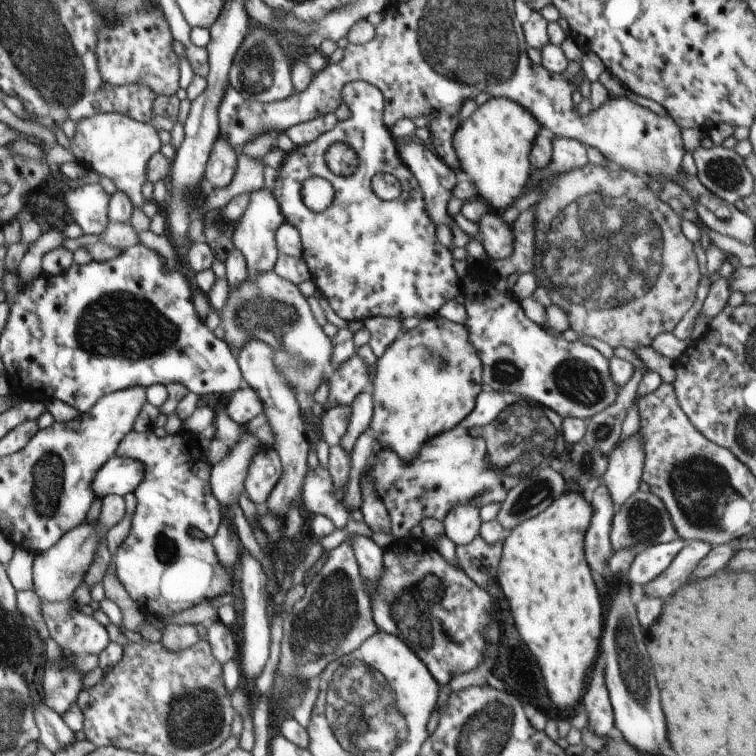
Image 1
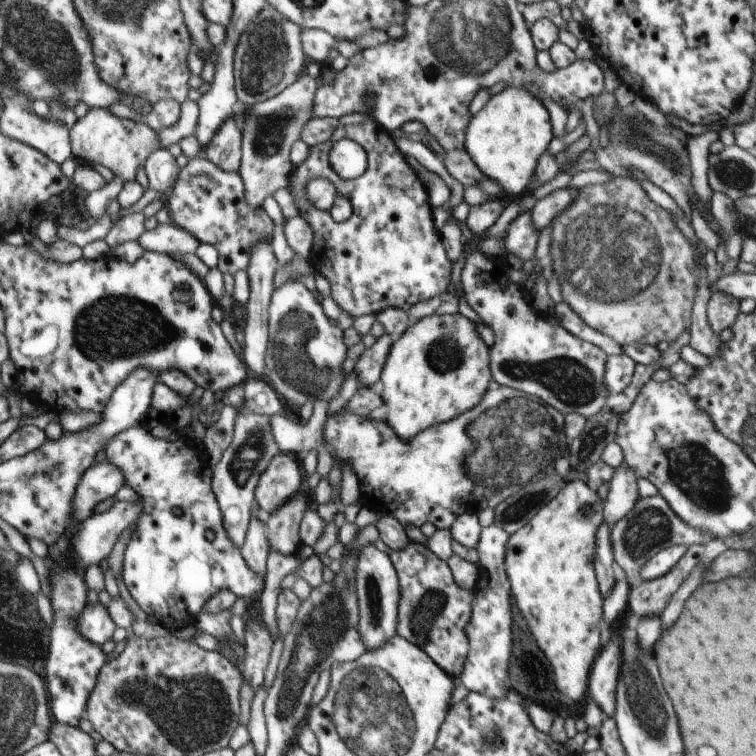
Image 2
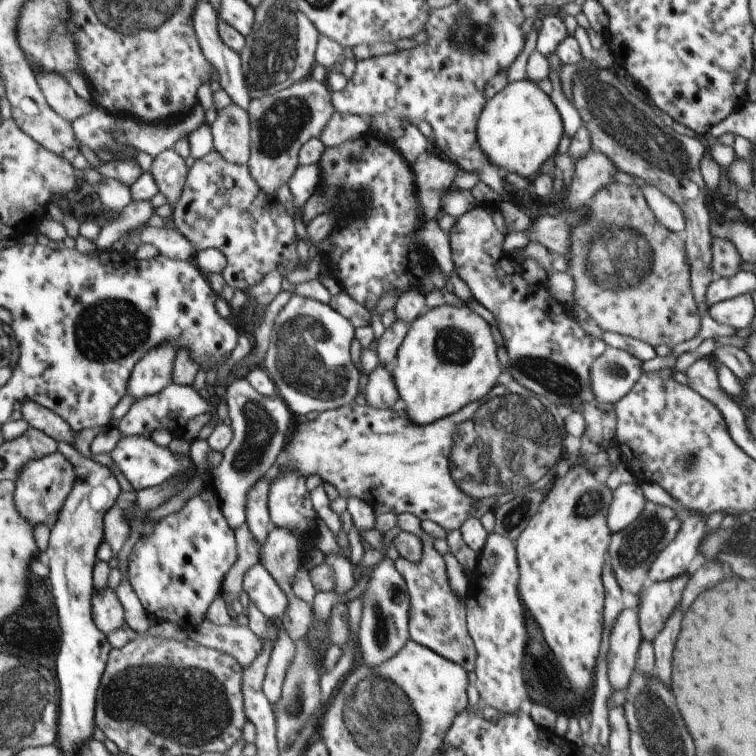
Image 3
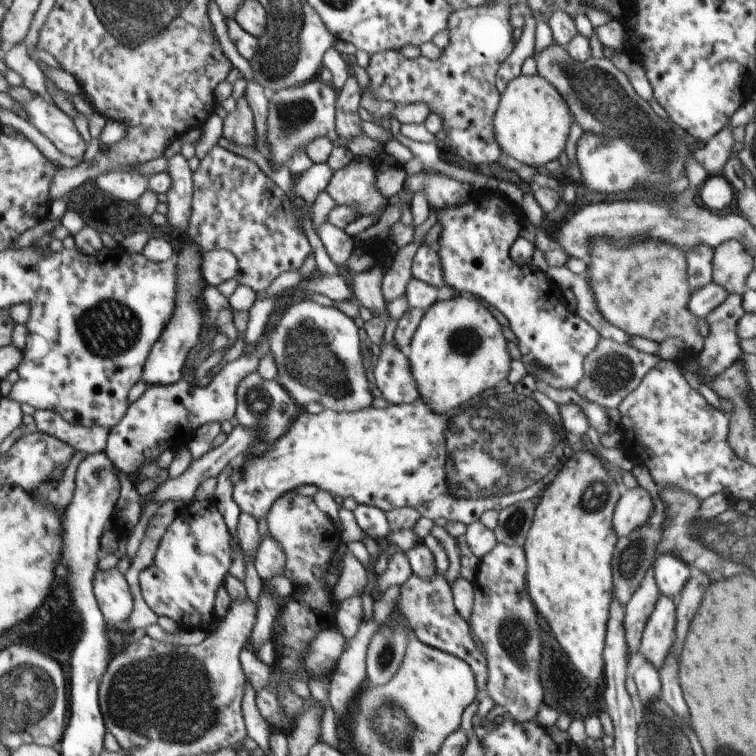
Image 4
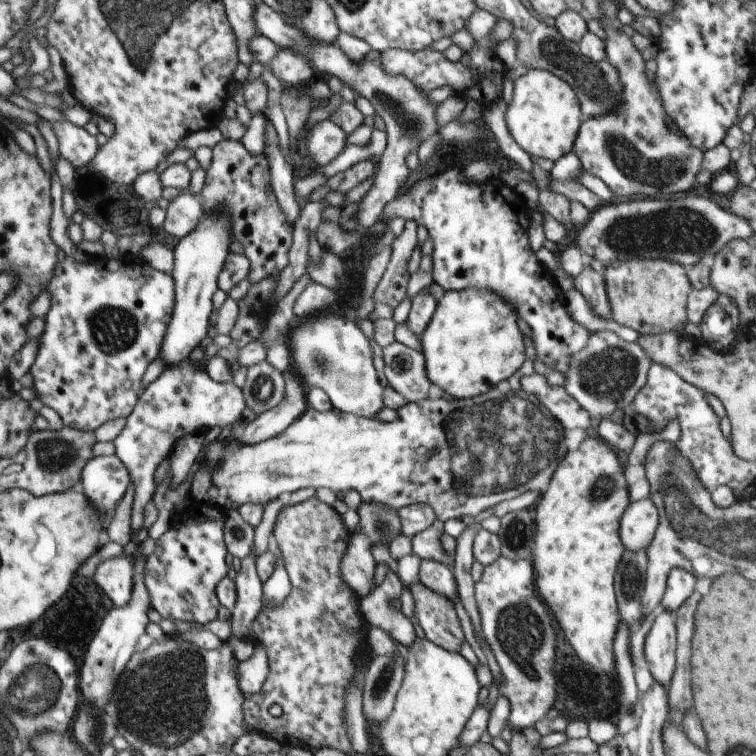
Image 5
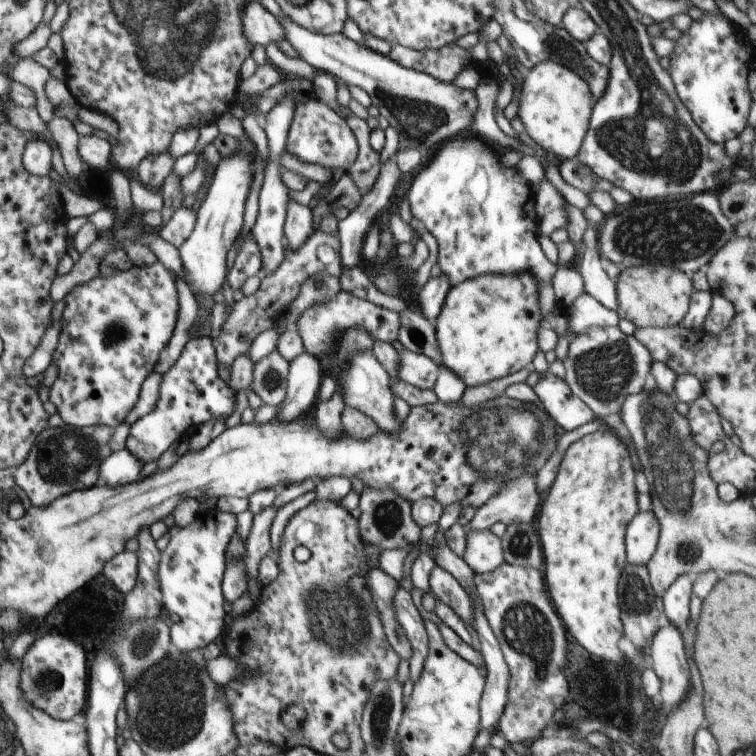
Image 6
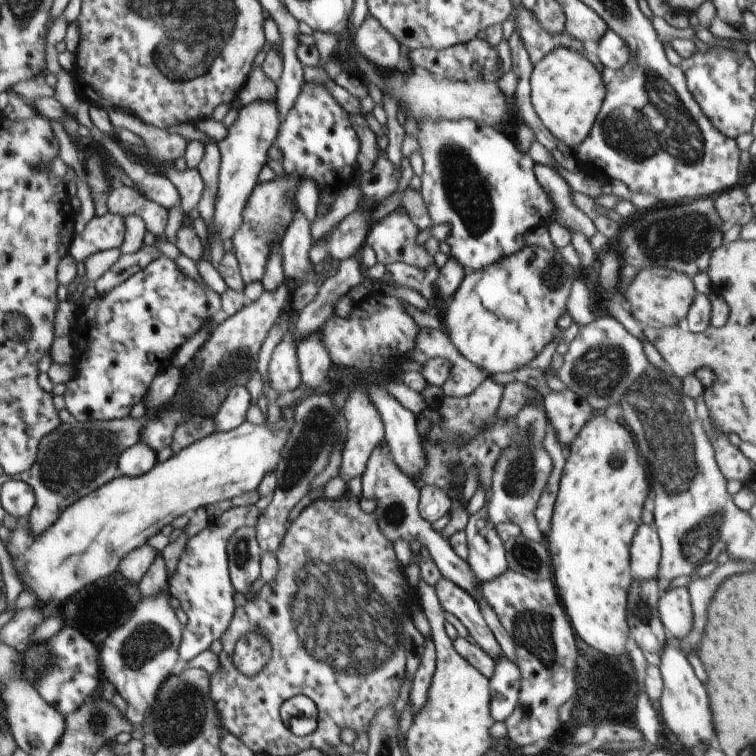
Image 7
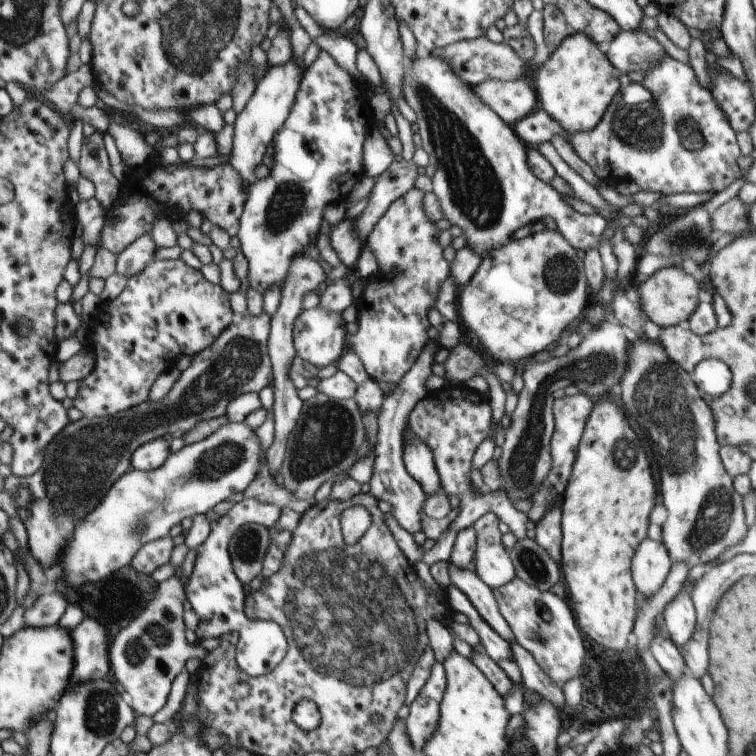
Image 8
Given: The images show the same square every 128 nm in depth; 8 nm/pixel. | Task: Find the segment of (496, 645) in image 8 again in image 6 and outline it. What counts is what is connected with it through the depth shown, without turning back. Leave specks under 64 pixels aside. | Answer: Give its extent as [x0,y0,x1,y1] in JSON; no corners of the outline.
[429,565,475,627]

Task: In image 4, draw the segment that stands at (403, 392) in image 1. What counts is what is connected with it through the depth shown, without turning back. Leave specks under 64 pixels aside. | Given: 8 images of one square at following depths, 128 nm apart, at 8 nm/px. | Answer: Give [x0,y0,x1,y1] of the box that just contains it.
[407,294,512,413]

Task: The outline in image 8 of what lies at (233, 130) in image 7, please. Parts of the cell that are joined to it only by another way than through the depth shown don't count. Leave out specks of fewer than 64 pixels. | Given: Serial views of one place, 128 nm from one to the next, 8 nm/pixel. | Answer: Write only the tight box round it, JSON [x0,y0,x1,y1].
[230,59,303,188]

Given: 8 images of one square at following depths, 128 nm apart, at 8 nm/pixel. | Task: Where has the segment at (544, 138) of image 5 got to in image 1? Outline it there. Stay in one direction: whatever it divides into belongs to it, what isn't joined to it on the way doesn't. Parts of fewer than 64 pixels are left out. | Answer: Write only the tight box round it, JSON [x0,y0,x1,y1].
[453,97,541,213]

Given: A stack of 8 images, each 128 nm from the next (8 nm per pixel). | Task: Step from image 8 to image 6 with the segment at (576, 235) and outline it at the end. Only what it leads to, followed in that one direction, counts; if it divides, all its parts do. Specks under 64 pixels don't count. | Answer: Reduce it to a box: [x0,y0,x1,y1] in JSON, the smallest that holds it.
[408,134,557,318]

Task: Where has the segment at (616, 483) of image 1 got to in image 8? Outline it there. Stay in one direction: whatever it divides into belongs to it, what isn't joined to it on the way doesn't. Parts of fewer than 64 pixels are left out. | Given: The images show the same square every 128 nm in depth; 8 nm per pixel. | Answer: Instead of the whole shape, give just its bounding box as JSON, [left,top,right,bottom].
[631,537,673,599]

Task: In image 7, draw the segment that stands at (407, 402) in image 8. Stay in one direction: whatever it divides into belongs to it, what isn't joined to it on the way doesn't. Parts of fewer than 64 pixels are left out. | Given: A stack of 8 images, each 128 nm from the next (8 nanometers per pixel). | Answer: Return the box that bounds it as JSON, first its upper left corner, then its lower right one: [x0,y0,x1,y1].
[362,442,482,601]

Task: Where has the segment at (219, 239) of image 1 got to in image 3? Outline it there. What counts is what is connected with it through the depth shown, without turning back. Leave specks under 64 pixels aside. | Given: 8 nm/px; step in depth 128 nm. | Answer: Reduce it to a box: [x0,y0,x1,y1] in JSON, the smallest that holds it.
[171,149,302,291]

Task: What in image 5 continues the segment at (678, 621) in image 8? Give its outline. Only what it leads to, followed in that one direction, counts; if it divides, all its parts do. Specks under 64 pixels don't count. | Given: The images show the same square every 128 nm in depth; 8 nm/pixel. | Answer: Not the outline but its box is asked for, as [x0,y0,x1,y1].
[661,568,696,614]

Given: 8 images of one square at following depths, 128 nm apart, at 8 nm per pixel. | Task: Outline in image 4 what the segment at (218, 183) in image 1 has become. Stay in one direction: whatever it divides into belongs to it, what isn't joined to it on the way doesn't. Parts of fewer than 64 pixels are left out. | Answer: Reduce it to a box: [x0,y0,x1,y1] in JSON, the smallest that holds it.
[223,97,255,147]

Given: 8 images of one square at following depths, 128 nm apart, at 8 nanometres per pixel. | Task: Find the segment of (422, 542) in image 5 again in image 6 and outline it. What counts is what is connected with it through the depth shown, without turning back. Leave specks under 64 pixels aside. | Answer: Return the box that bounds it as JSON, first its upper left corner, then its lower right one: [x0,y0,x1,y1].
[430,503,484,612]

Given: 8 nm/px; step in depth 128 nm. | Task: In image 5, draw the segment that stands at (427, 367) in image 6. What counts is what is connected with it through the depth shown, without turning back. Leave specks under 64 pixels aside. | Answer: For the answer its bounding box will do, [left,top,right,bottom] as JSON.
[383,340,432,403]

